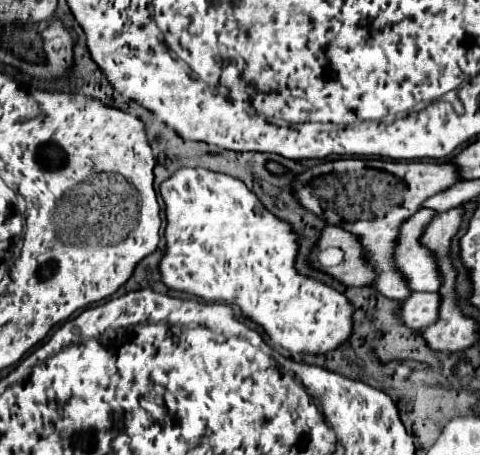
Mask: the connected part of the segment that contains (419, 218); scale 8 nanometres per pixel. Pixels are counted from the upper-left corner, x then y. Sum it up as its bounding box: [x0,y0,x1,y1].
[392,209,442,293]

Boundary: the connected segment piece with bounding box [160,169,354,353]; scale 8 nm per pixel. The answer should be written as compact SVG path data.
M178 169L162 181L160 195L166 203L168 217L166 255L160 261L160 273L170 289L202 297L204 301L238 305L246 317L264 327L272 345L280 345L290 353L326 353L350 337L350 313L354 309L350 309L346 297L320 281L296 273L296 233L290 225L268 213L242 181L208 169Z

